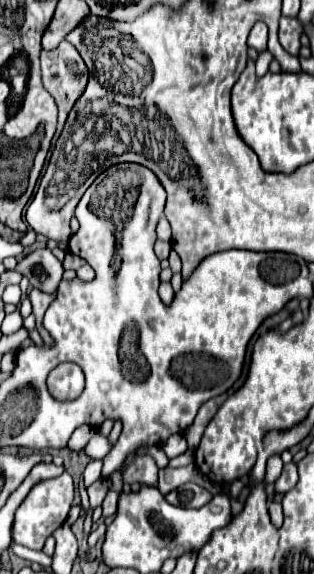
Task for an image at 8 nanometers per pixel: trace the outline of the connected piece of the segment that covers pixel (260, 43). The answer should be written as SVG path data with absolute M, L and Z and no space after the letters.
M257 22L249 34L249 46L253 46L257 52L267 50L267 26L263 22Z

